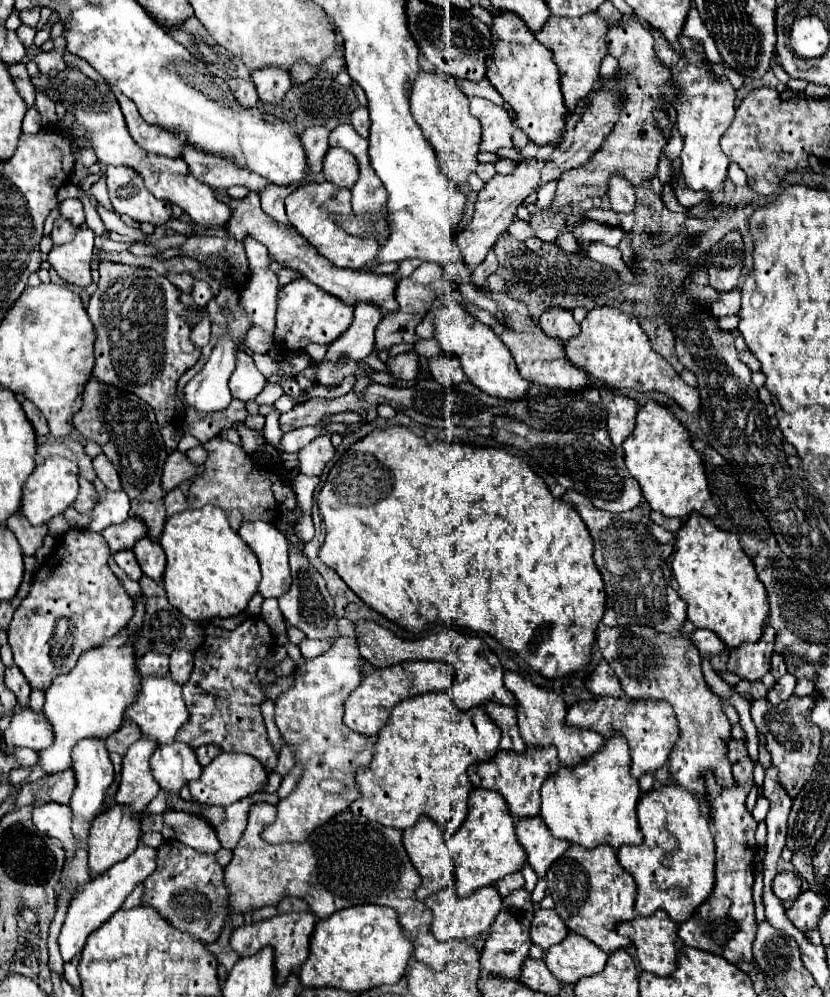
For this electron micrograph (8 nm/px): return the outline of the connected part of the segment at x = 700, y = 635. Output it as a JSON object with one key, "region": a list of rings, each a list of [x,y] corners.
{"region":[[[694,630],[690,634],[690,640],[700,650],[700,654],[702,656],[708,656],[708,658],[720,654],[726,648],[722,644],[722,640],[718,640],[718,636],[714,636],[714,632],[710,632],[710,630]]]}

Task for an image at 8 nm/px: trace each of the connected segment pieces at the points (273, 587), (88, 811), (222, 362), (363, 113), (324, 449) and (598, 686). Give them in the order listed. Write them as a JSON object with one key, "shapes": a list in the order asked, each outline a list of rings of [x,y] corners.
{"shapes":[[[[246,522],[240,526],[238,536],[256,554],[262,568],[262,582],[258,592],[264,598],[280,598],[288,592],[292,578],[288,566],[288,542],[286,536],[268,522]]],[[[80,740],[74,746],[72,760],[74,760],[72,772],[76,778],[76,788],[74,788],[74,794],[70,800],[70,808],[84,822],[92,822],[104,804],[104,794],[106,794],[108,786],[114,780],[114,768],[112,768],[112,762],[106,752],[106,742],[104,740]]],[[[224,332],[204,368],[184,388],[190,406],[194,406],[198,412],[212,414],[216,410],[224,410],[232,402],[228,378],[234,372],[238,352],[240,350],[232,336]]],[[[360,106],[360,108],[350,116],[350,120],[352,120],[354,130],[356,130],[362,138],[368,138],[368,134],[370,134],[370,116],[368,116],[368,110],[366,110],[364,106]]],[[[322,434],[308,446],[304,446],[300,452],[300,470],[308,476],[320,476],[324,466],[334,458],[334,446],[330,442],[330,436]]],[[[602,660],[598,664],[598,668],[594,670],[594,674],[588,678],[586,682],[588,690],[596,696],[614,696],[614,698],[622,698],[622,688],[618,684],[618,678],[614,676],[614,670],[606,664],[606,660]]]]}

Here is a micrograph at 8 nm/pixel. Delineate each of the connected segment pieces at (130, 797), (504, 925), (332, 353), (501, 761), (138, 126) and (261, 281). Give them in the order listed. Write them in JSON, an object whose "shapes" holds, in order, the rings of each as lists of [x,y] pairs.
{"shapes":[[[[140,738],[130,746],[122,762],[122,780],[116,792],[116,804],[126,804],[134,814],[142,814],[160,790],[150,770],[150,756],[154,748],[154,740]]],[[[520,888],[518,892],[512,892],[510,896],[506,896],[502,900],[502,910],[496,916],[494,924],[490,926],[484,950],[480,954],[480,970],[482,974],[488,976],[498,976],[498,978],[510,978],[510,980],[518,980],[520,978],[520,970],[524,960],[528,958],[528,950],[530,950],[530,920],[534,916],[534,906],[530,900],[530,894]]],[[[358,304],[354,310],[352,326],[336,338],[326,352],[326,360],[344,364],[346,360],[360,362],[374,350],[374,330],[382,320],[380,308],[372,304]]],[[[528,748],[524,754],[500,750],[492,760],[480,762],[474,766],[470,782],[474,788],[496,790],[504,796],[510,816],[514,818],[528,818],[536,816],[540,808],[540,788],[548,776],[558,772],[558,756],[556,748]]],[[[116,92],[116,98],[124,112],[130,136],[134,138],[134,142],[138,142],[140,148],[144,148],[146,152],[154,152],[170,158],[182,156],[182,148],[188,146],[186,136],[178,136],[178,132],[162,132],[162,128],[154,128],[152,124],[146,124],[138,114],[136,106],[124,94]]],[[[246,238],[246,258],[250,262],[250,284],[240,294],[240,304],[250,316],[252,324],[264,328],[266,332],[274,332],[274,316],[278,308],[278,278],[270,272],[270,256],[264,244]]]]}

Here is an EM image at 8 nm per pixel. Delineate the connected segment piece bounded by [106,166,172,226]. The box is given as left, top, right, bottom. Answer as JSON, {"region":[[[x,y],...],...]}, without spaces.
{"region":[[[108,166],[106,184],[114,212],[154,226],[162,226],[172,218],[170,204],[146,192],[142,178],[132,168]]]}

